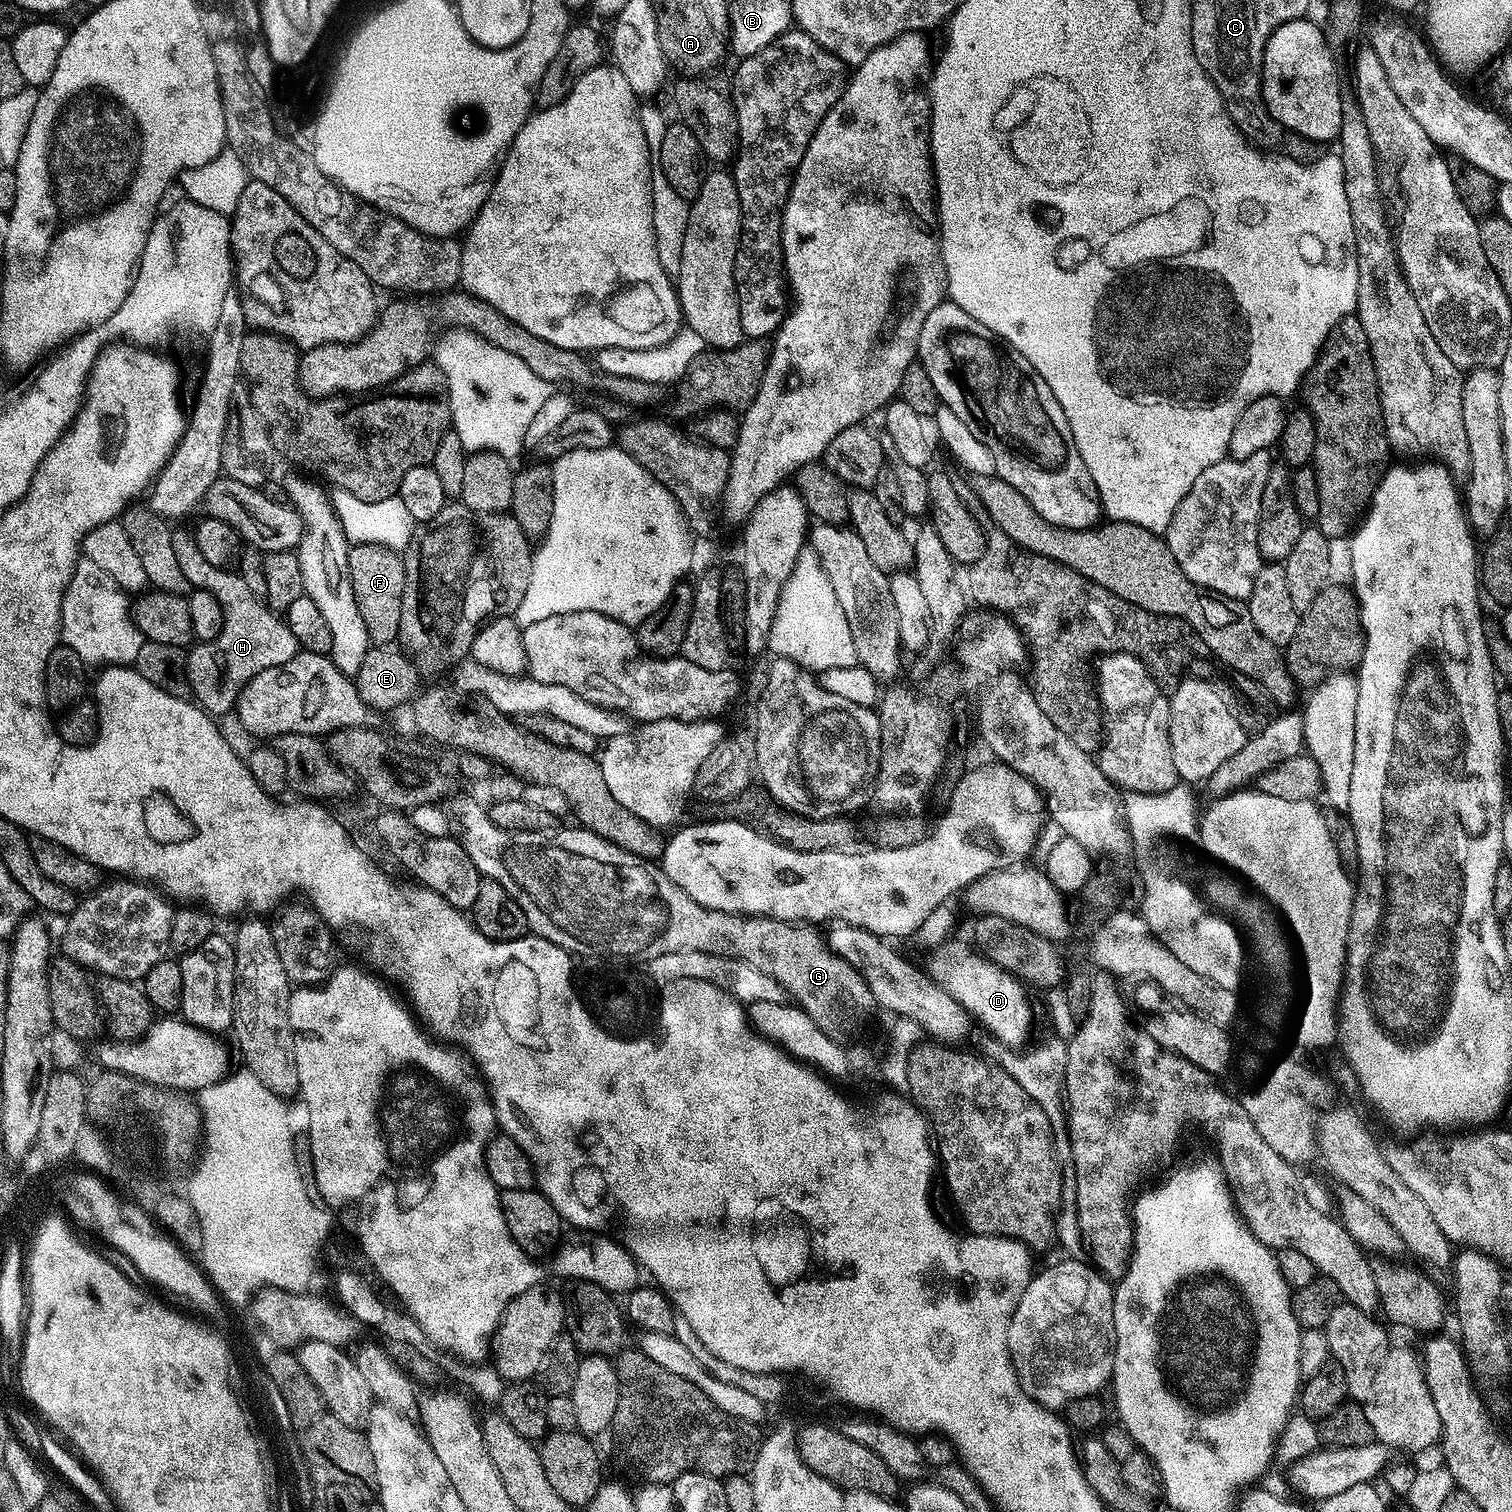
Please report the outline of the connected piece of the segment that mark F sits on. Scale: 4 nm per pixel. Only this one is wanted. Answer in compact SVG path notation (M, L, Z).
M353 544L348 550L348 569L354 602L358 602L362 622L366 622L369 641L376 646L391 645L400 635L402 622L402 594L406 586L403 555L381 544Z

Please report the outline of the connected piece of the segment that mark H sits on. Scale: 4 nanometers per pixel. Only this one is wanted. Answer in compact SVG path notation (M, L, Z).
M184 532L175 533L174 554L178 557L182 574L188 576L189 585L214 594L222 606L222 634L213 640L197 643L186 656L188 681L195 703L213 717L221 718L235 709L244 687L255 676L290 662L301 647L294 634L290 634L287 623L262 602L261 597L254 595L240 575L232 570L210 566L210 562L196 552L195 539L189 533L188 536Z

